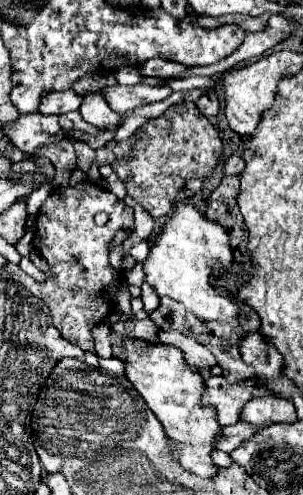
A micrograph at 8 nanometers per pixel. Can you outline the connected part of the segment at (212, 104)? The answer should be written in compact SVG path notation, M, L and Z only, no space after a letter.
M209 92L209 94L203 94L199 100L197 100L197 108L203 116L207 118L213 118L217 112L219 112L219 100L215 96L215 92Z

